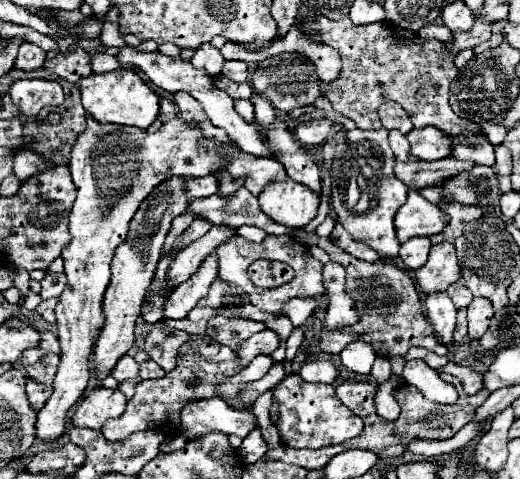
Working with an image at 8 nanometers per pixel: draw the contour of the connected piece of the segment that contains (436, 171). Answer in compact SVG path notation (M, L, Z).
M442 158L434 162L422 162L422 160L408 160L394 164L394 174L400 178L406 186L424 188L424 186L438 186L446 178L456 176L464 170L470 170L474 162L460 162L454 158Z

